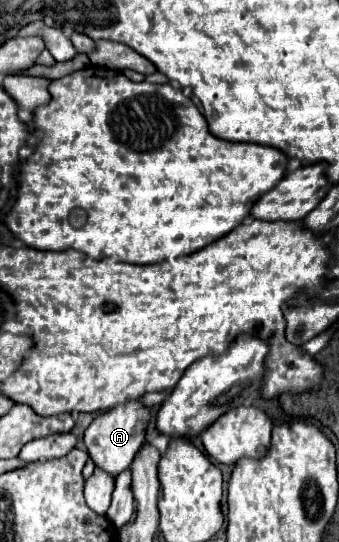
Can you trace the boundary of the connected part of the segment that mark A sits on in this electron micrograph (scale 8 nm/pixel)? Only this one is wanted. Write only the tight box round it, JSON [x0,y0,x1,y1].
[84,398,152,476]

